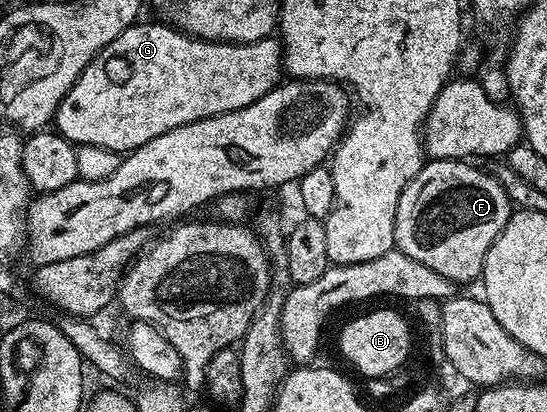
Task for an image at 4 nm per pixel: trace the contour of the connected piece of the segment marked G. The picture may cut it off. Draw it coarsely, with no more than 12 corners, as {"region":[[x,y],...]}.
{"region":[[132,23],[53,127],[130,153],[280,86],[278,38]]}

